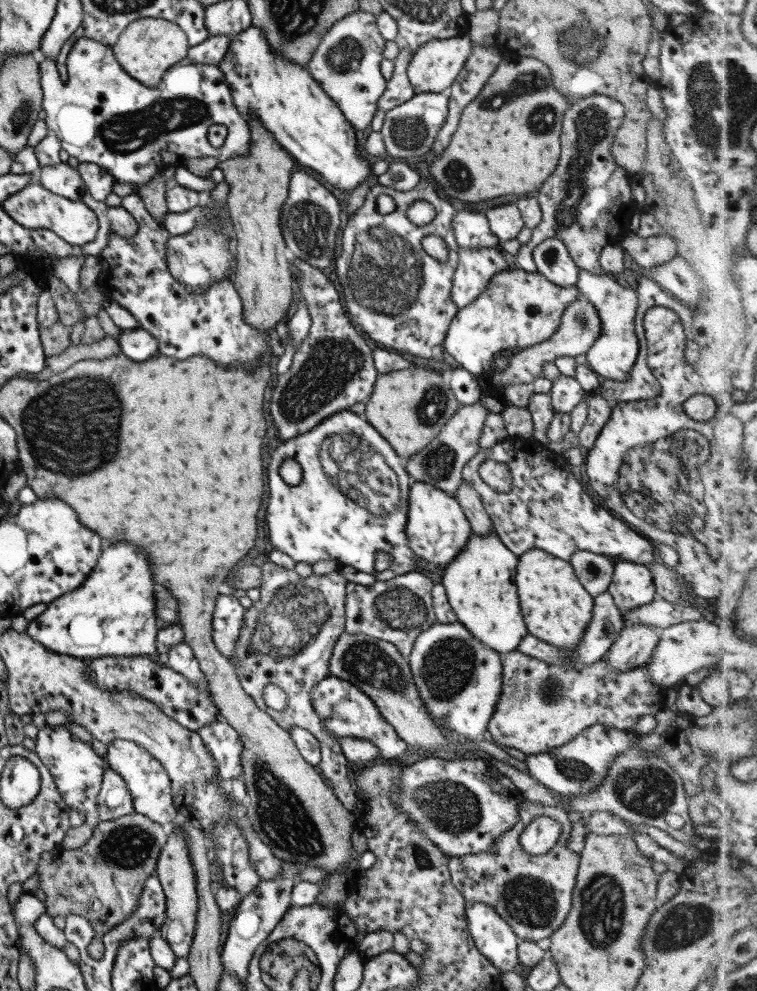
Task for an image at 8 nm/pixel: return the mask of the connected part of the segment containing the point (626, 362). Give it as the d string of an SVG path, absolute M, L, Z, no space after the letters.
M579 269L576 283L577 292L589 303L595 305L597 316L601 321L601 332L595 342L587 349L585 366L601 378L610 379L619 384L629 378L629 372L638 356L638 342L634 333L633 317L637 310L638 299L630 288L622 288L615 278L607 274L595 274Z

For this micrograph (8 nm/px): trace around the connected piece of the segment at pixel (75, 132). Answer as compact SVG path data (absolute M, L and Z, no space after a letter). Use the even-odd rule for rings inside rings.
M85 37L73 43L67 53L67 80L64 82L59 80L56 61L45 57L39 58L38 64L41 110L45 112L42 121L49 134L59 139L60 147L68 156L73 156L79 163L93 163L104 168L113 176L115 183L125 182L133 186L136 192L155 176L155 172L160 172L165 167L183 166L192 156L225 161L235 155L247 155L247 147L251 146L249 126L244 116L233 106L225 77L216 64L196 63L186 56L167 68L155 88L147 88L133 80L117 64L112 47ZM213 124L223 124L228 131L223 144L218 148L211 146L205 137L207 127Z

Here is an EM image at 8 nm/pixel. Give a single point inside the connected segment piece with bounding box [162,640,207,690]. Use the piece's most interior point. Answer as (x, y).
(180, 658)

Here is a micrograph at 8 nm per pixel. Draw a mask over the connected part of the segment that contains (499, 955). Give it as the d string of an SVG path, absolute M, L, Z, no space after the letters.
M473 903L465 909L466 926L477 951L502 973L519 965L519 939L509 925L485 903Z

